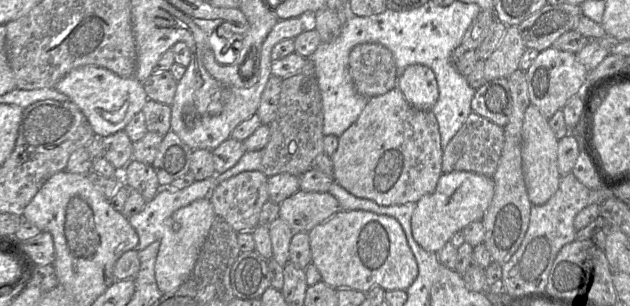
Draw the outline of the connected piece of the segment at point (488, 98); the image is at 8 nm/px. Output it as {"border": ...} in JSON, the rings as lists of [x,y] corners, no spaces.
{"border":[[[507,78],[487,81],[475,90],[472,112],[504,127],[512,111],[512,98]]]}

